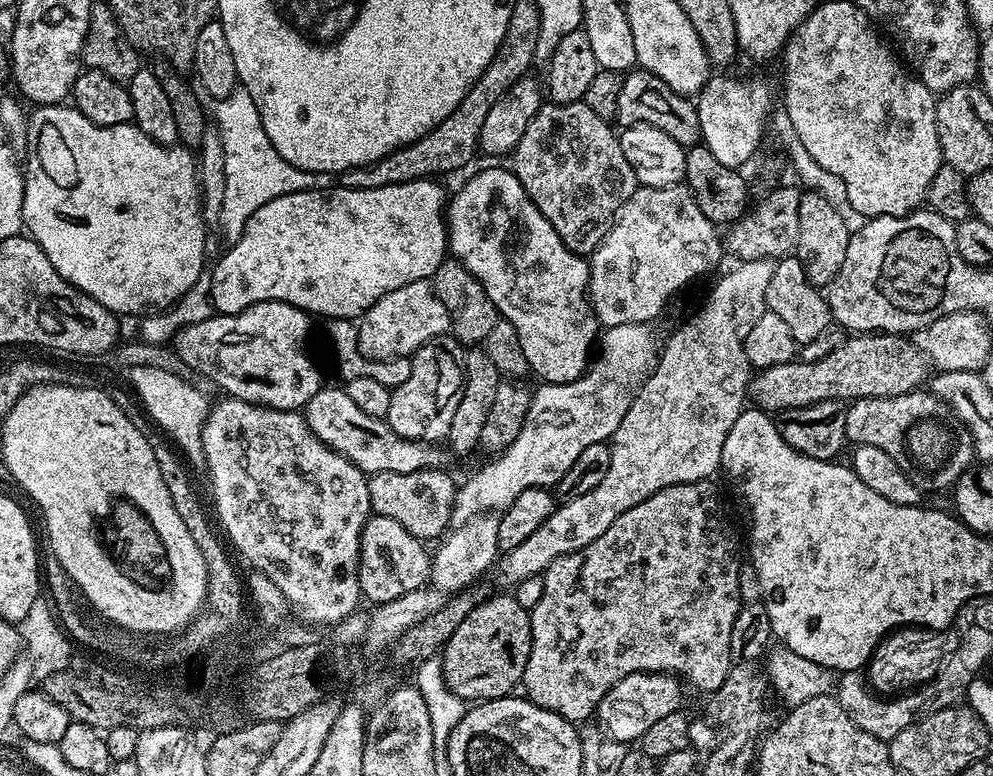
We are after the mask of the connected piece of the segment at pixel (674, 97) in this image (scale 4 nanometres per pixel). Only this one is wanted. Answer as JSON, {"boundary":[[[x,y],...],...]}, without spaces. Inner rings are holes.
{"boundary":[[[633,70],[624,76],[622,90],[616,103],[615,123],[624,128],[636,125],[648,125],[665,131],[683,146],[696,146],[701,143],[700,123],[696,113],[696,105],[691,99],[676,93],[664,81],[660,81],[653,73]],[[684,120],[688,120],[689,128],[684,128]]]}

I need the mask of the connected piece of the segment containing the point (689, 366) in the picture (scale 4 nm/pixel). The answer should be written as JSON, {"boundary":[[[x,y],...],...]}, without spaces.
{"boundary":[[[776,260],[739,261],[735,266],[737,268],[730,269],[729,272],[713,286],[712,293],[709,294],[708,301],[704,304],[704,309],[702,309],[689,324],[682,325],[681,328],[669,338],[668,345],[666,345],[665,348],[663,345],[651,376],[645,380],[644,385],[642,385],[640,391],[637,392],[633,398],[630,410],[626,410],[626,418],[622,418],[622,426],[618,426],[618,430],[612,435],[610,441],[612,450],[610,454],[610,470],[606,470],[606,478],[602,478],[602,482],[598,482],[598,486],[594,486],[594,490],[590,490],[590,494],[582,494],[582,498],[563,501],[563,503],[552,511],[550,518],[546,518],[546,522],[542,522],[542,526],[538,526],[538,530],[534,530],[534,534],[530,534],[530,538],[526,538],[526,542],[521,542],[518,546],[514,546],[514,550],[503,553],[503,555],[497,559],[494,565],[494,573],[496,572],[497,582],[505,584],[505,586],[508,587],[505,589],[515,589],[516,585],[520,584],[526,578],[543,574],[558,558],[590,546],[590,542],[594,542],[594,538],[598,538],[602,534],[606,534],[606,530],[610,530],[610,522],[614,522],[614,518],[618,518],[618,514],[626,514],[626,510],[630,510],[630,506],[638,506],[638,502],[650,498],[658,490],[669,488],[675,484],[689,484],[695,480],[708,480],[712,478],[715,472],[718,472],[720,459],[722,458],[722,446],[726,442],[726,434],[730,434],[730,426],[734,426],[734,422],[738,422],[741,412],[743,412],[746,407],[750,365],[746,358],[744,343],[746,342],[746,334],[750,334],[750,329],[754,326],[754,322],[758,322],[758,318],[762,318],[762,314],[768,311],[766,290],[770,286],[770,278],[774,275]]]}

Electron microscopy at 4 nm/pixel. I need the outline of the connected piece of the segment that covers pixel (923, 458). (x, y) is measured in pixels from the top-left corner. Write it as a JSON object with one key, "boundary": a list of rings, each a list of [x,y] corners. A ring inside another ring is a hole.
{"boundary":[[[917,390],[905,396],[875,396],[853,400],[847,405],[846,441],[855,446],[878,446],[898,462],[901,470],[918,486],[921,493],[955,489],[960,477],[973,467],[972,436],[967,430],[956,433],[957,421],[945,404],[931,391]]]}

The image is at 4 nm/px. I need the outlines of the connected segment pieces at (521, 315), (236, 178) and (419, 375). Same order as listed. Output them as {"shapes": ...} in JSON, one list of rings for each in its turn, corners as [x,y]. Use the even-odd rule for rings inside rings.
{"shapes":[[[[507,167],[505,168],[488,168],[485,172],[480,172],[477,176],[470,177],[453,196],[451,193],[450,208],[453,208],[456,212],[460,212],[460,229],[456,232],[456,252],[454,252],[454,256],[455,259],[466,266],[466,270],[470,270],[470,274],[474,274],[474,278],[486,290],[490,302],[494,302],[497,313],[503,319],[510,321],[518,330],[518,342],[522,346],[522,354],[526,354],[526,362],[528,363],[531,375],[533,377],[536,375],[537,381],[546,384],[569,384],[588,371],[590,357],[593,355],[594,345],[597,343],[598,333],[601,331],[600,323],[596,320],[592,304],[588,300],[589,261],[583,256],[577,256],[575,252],[571,252],[565,246],[562,238],[558,238],[554,226],[550,226],[550,222],[546,222],[544,215],[534,206],[534,202],[526,194],[522,182],[516,177],[515,171],[509,170]]],[[[237,86],[225,100],[215,101],[214,107],[216,107],[214,128],[219,132],[222,149],[225,150],[226,174],[226,194],[223,195],[219,231],[225,241],[228,239],[228,242],[235,242],[242,234],[248,219],[254,214],[254,210],[258,210],[258,206],[266,206],[266,202],[270,202],[282,194],[305,191],[306,174],[301,168],[295,168],[290,162],[286,162],[286,158],[282,158],[282,154],[278,154],[278,150],[274,150],[270,138],[266,138],[266,130],[262,126],[258,106],[254,106],[254,98],[250,98],[250,94],[244,87]]],[[[441,338],[423,344],[411,357],[410,378],[394,389],[386,417],[394,434],[417,442],[440,442],[447,437],[464,389],[464,365],[461,357],[452,353],[455,348],[455,339]]]]}

